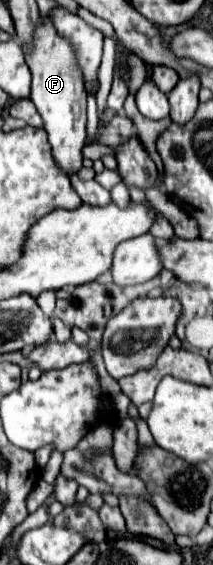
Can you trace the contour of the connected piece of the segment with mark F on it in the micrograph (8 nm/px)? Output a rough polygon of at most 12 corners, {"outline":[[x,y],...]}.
{"outline":[[52,21],[24,51],[56,167],[82,169],[86,91]]}

